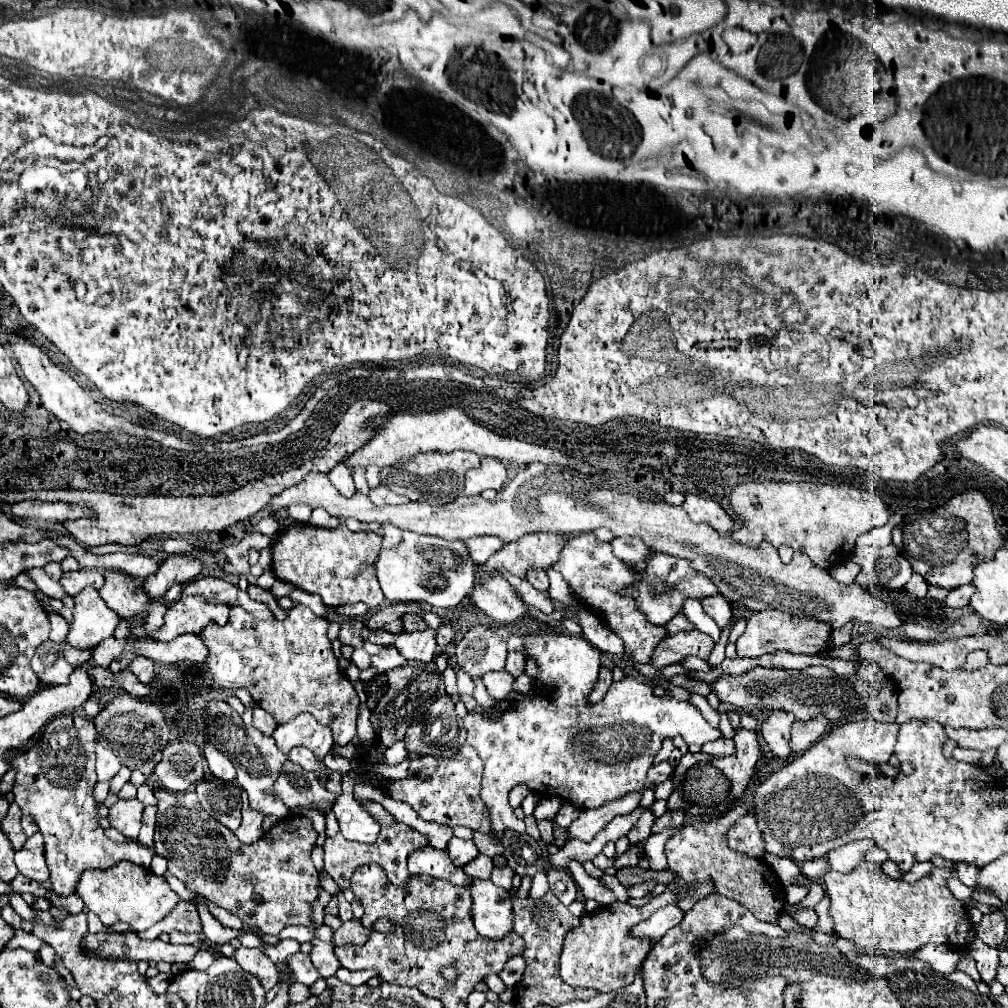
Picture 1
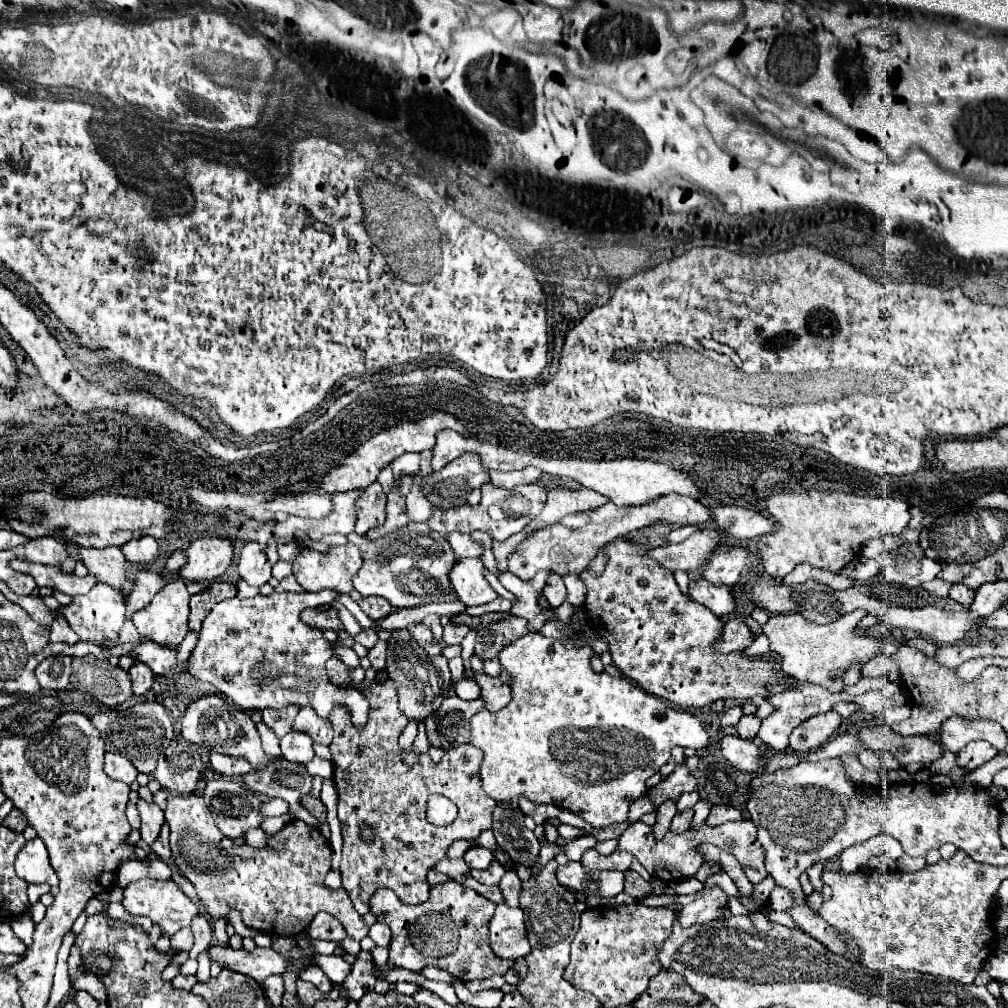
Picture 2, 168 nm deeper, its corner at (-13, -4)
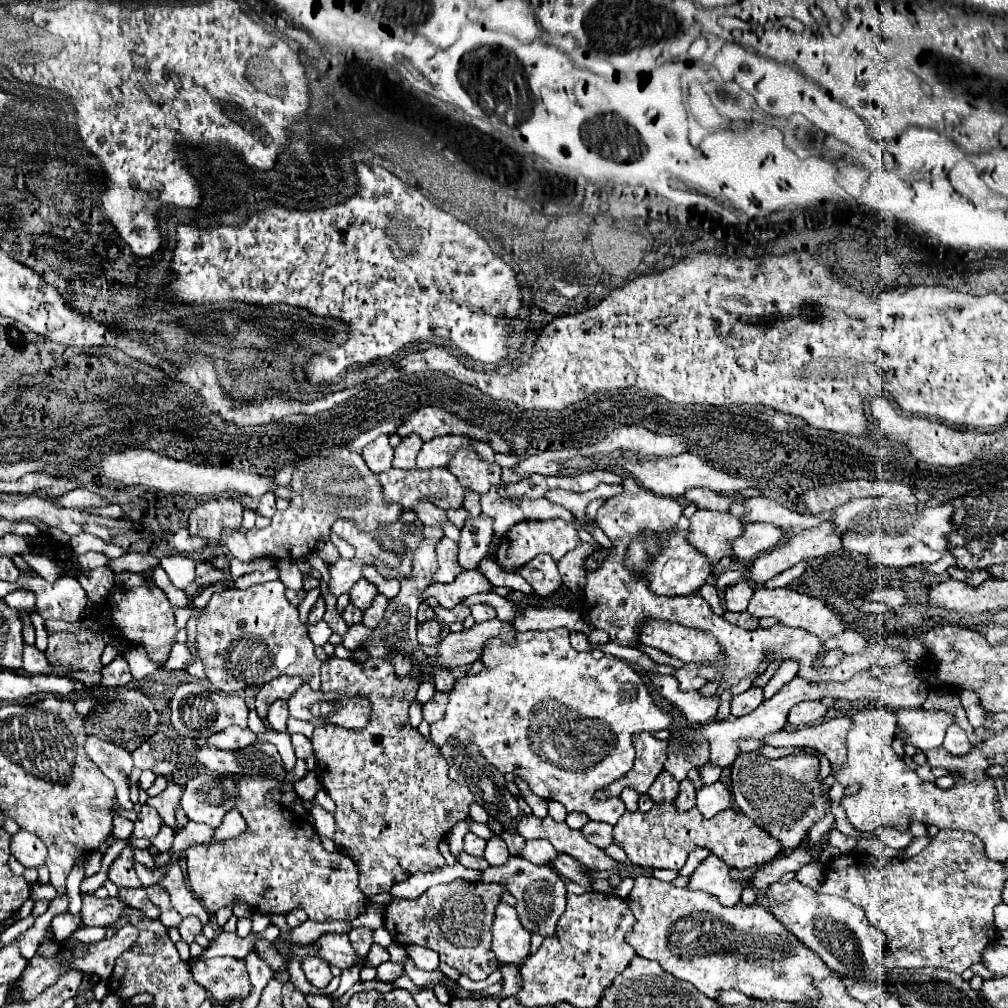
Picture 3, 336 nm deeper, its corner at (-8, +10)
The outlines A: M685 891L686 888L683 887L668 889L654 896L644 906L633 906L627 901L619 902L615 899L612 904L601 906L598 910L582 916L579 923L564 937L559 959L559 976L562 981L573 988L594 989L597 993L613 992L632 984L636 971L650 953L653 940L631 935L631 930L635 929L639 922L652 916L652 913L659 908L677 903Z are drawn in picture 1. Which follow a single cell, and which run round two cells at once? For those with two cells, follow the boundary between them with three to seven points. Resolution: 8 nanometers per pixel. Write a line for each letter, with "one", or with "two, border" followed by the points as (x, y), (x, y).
A: one

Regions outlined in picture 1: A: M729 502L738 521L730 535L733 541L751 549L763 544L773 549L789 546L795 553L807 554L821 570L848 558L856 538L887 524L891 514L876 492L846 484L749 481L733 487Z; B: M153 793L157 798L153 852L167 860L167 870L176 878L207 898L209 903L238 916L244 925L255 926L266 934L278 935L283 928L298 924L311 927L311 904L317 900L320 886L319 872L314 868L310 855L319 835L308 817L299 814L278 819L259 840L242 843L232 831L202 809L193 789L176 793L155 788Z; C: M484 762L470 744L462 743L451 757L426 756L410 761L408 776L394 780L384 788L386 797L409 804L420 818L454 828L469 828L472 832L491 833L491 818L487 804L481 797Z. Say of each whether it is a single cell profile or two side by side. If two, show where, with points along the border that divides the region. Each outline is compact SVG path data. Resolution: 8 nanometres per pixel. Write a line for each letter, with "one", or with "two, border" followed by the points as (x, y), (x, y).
A: one
B: one
C: one

